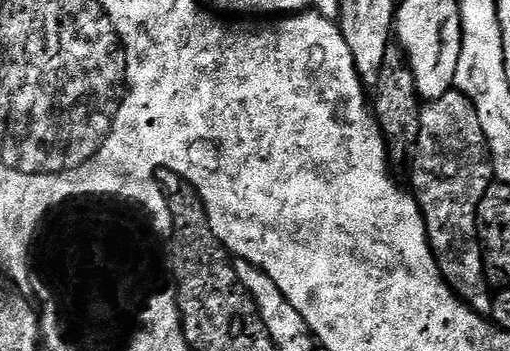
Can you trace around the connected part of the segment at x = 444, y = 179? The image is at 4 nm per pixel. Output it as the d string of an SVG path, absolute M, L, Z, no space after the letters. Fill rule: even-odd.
M453 90L442 94L442 98L427 101L421 107L420 113L422 130L418 130L414 155L410 160L410 169L412 168L410 188L424 215L426 234L434 258L440 267L441 276L464 303L470 305L479 316L487 317L492 310L494 292L486 278L484 249L476 229L476 211L478 202L482 202L482 194L486 194L486 190L494 182L488 139L486 134L482 134L482 122L478 122L478 110L474 110L474 102L470 102L470 98L461 92Z

